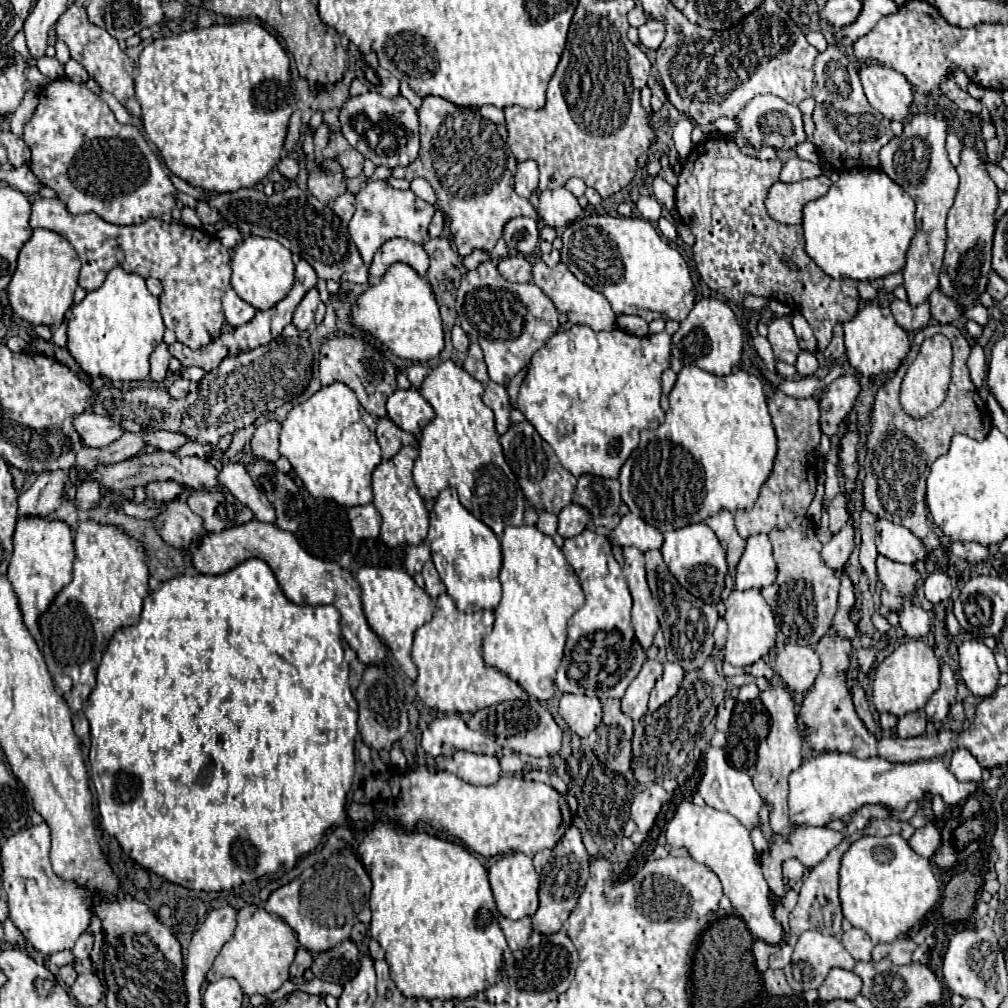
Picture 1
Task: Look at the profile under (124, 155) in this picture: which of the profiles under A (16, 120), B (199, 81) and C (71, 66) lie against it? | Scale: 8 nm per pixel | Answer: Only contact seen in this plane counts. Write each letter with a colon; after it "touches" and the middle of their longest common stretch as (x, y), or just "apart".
A: touches (32, 114)
B: touches (164, 165)
C: touches (73, 80)

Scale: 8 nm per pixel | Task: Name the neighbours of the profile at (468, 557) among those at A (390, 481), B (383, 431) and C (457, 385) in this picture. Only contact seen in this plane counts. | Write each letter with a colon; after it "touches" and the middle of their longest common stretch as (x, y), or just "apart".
A: touches (428, 527)
B: apart
C: touches (468, 509)

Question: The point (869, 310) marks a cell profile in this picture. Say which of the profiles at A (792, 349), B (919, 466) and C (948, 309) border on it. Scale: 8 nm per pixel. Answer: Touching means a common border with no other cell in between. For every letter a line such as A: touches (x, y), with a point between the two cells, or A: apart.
A: apart
B: touches (896, 369)
C: apart

